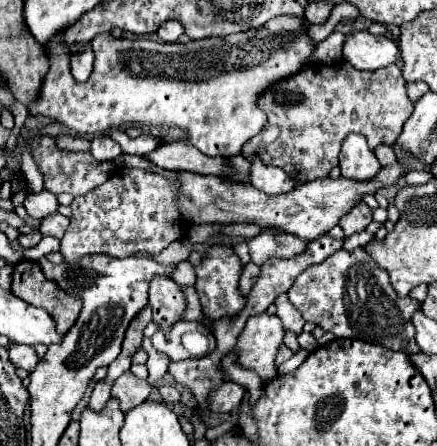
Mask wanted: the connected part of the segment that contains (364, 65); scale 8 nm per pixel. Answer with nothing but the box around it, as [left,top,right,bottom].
[344,31,398,71]

